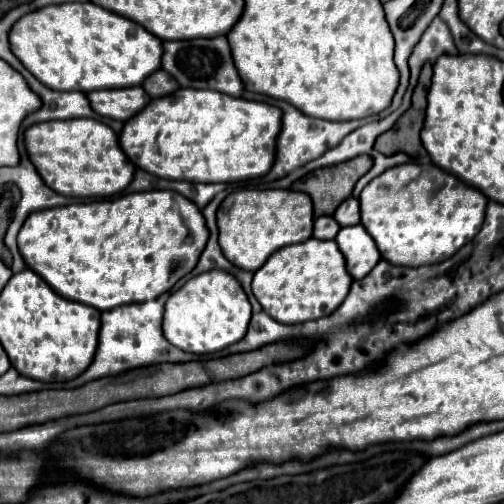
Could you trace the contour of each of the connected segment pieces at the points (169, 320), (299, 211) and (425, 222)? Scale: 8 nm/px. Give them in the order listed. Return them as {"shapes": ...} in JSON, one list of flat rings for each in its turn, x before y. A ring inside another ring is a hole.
{"shapes":[[[210,270,210,272,190,278,180,290,170,294,170,298,166,300,166,310,164,310,164,336,170,344,174,344,180,350,186,350,192,354,212,354,244,338,248,330,248,322,250,322,250,312,252,308,240,282,228,272]],[[240,190,224,198,216,212,220,248,224,256,242,270,256,272,276,250,298,244,312,236,312,200,294,190]],[[412,162,388,168,384,174,376,176,360,194,362,224,366,232,374,238,382,258,396,266,426,266,454,256,466,242,470,242,478,234,484,222,486,204,488,198,480,190,468,186,454,174,442,172,442,168,434,164]]]}

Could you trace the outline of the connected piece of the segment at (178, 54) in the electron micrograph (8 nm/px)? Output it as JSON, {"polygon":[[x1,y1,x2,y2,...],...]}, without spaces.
{"polygon":[[226,36,164,42,162,46,164,46,162,70,172,74,182,88,208,88,208,90,218,90,228,96,242,96,244,86,234,68]]}

